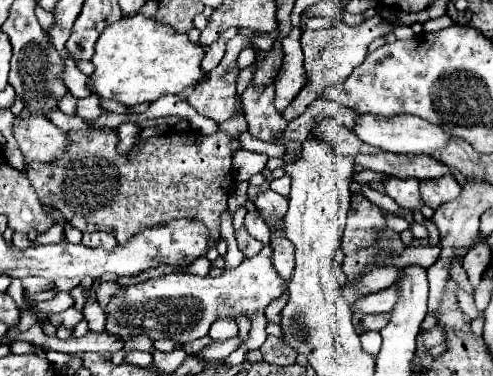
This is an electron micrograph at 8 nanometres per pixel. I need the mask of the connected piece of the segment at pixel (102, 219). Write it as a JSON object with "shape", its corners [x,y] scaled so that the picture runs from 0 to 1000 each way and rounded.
{"shape":[[[225,340],[140,346],[136,367],[144,372],[144,394],[136,394],[124,426],[55,426],[51,463],[71,500],[83,543],[120,559],[148,606],[164,617],[225,617],[233,622],[241,649],[249,649],[249,638],[262,638],[270,617],[282,617],[282,606],[335,596],[339,585],[355,580],[404,580],[412,585],[412,596],[420,596],[420,606],[436,606],[436,617],[444,617],[444,569],[460,553],[460,527],[473,495],[473,362],[448,346],[428,362],[400,356],[396,346],[375,346],[371,356],[347,351],[339,362],[306,362],[298,372],[286,372],[278,362],[270,383],[270,394],[278,394],[278,410],[270,420],[262,420],[262,404],[237,404],[241,356]]]}

